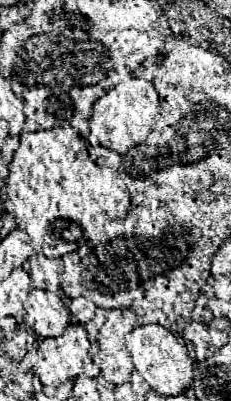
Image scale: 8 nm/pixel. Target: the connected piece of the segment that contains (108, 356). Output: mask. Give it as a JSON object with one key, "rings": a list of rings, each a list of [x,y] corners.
{"rings":[[[109,309],[99,335],[99,367],[105,381],[121,385],[133,373],[133,361],[125,347],[125,335],[137,327],[129,309]]]}

